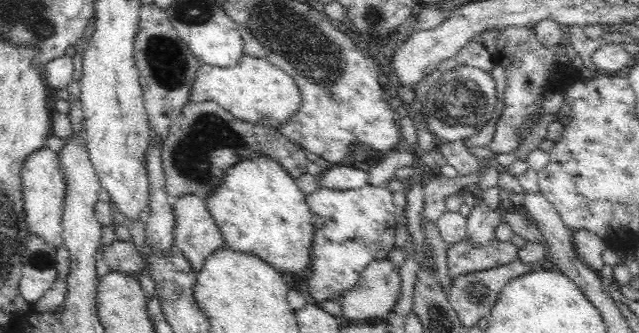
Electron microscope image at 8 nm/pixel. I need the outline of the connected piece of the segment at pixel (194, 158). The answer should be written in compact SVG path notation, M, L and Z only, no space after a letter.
M214 101L203 103L186 103L181 110L180 116L172 122L168 135L163 141L161 148L161 161L163 173L165 174L167 192L172 198L194 195L206 200L223 181L225 172L238 161L253 159L254 157L266 156L272 161L282 165L292 179L300 178L307 173L308 159L306 152L290 140L287 140L277 128L261 126L260 124L250 124L236 118L226 109L218 106Z

